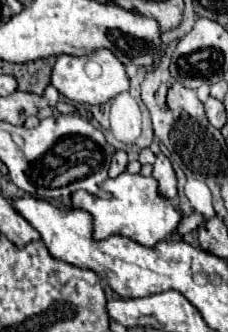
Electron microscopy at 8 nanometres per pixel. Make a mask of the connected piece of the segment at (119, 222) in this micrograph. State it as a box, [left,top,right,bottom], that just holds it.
[69,172,181,246]

